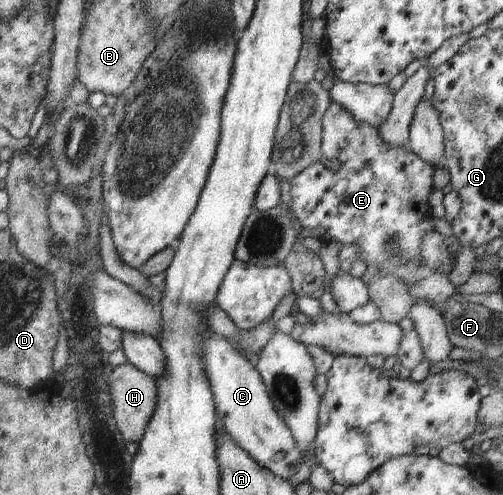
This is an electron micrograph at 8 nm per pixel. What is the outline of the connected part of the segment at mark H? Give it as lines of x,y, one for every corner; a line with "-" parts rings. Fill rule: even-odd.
127,361
112,368
110,376
104,380
104,384
106,392
114,401
114,414
120,432
127,441
139,443
144,438
146,428
149,427
154,412
157,411
157,380

